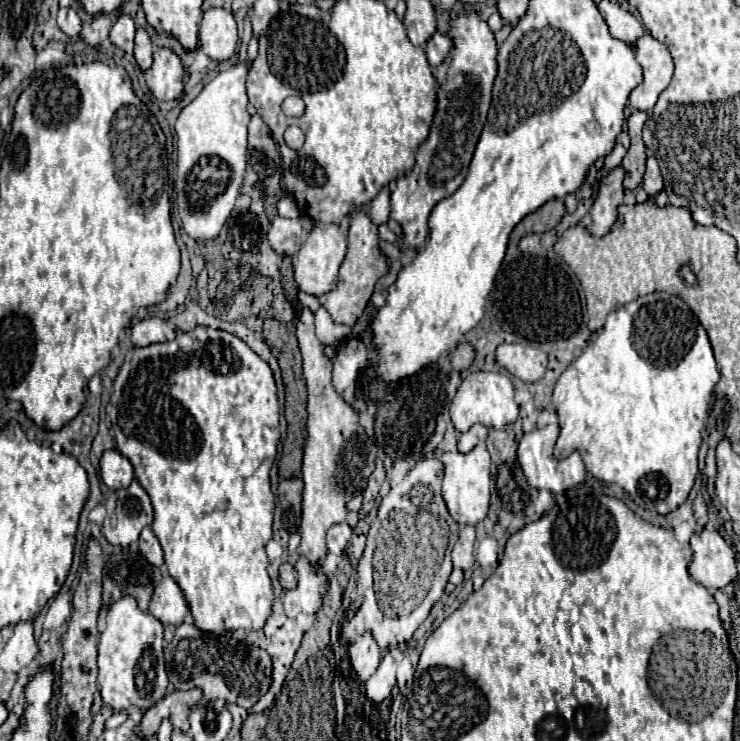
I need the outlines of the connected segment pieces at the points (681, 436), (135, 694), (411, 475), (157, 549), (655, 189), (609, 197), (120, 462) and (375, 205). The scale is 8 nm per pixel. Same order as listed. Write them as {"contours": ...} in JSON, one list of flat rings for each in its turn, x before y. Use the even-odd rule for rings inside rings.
{"contours":[[[667,292,639,296,611,312,603,332,559,376,553,390,553,404,561,426,555,456,567,458,575,450,583,452,585,468,597,480,619,484,635,504,669,514,687,500,693,488,701,430,707,424,709,396,717,380,719,370,711,342,689,306,679,296]],[[123,596,107,608,105,628,99,640,99,676,97,688,103,702,113,710,125,710,131,704,151,708,167,692,167,672,163,660,163,624,149,612,143,612,133,596]],[[423,456,383,498,379,516,371,524,379,525,379,532,371,528,357,567,363,604,345,628,349,642,369,630,383,650,405,644,425,622,431,606,443,596,451,576,451,548,459,538,459,524,445,508,441,482,443,462,435,456]],[[147,526,143,528,141,536,139,536,139,552,153,564,153,566,161,566,165,560,163,560,163,550,161,550,161,544,157,540,157,536,153,534,153,530]],[[653,156,647,158,647,172,645,172,645,178,643,178,643,190,655,198,661,190,663,190,663,178,661,178,661,170,659,170,659,164]],[[619,166,599,184,597,200,591,206,591,224,587,226,589,232,593,232,595,236,611,232,617,224,617,208,623,204,623,194,625,194,623,178,625,170,623,166]],[[117,450,103,452,99,472,101,472,101,478,103,478,105,486,111,488,111,490,127,488,135,478,131,462,125,456,121,456]],[[383,186,381,192,375,196,375,200,371,202,369,214,371,214,373,224,377,224,377,226,387,224,387,220,389,220,389,188,387,186]]]}

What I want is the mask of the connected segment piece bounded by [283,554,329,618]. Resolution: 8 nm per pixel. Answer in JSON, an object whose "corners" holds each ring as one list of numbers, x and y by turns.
{"corners":[[303,554,297,556,295,570,299,584,283,598,285,614,289,618,297,618,299,614,315,614,323,604,323,586,329,582,323,566,309,562]]}

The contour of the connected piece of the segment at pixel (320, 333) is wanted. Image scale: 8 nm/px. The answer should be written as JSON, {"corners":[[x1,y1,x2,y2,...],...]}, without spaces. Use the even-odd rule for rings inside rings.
{"corners":[[320,307,317,314,314,314,315,334,319,338,321,344,327,346,339,346,345,340,351,338,351,326,345,324,337,324,331,320,329,312,325,308]]}

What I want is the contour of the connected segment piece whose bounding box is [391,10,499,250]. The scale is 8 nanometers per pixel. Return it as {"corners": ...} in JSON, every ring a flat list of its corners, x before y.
{"corners":[[465,10,457,16,451,16,447,36,451,38,453,48,449,52,449,56,443,60,443,64,435,70,439,88,437,88,437,110,433,116,431,132,427,136,427,140,415,152,413,170,407,172,405,178,397,180,397,186,391,192,391,218,401,224,403,240,417,250,423,248,429,238,429,214,431,214,433,206,439,200,451,196,467,176,467,168,469,168,473,150,479,142,483,124,487,120,487,112,489,112,489,104,491,104,491,90,493,90,493,82,497,78,497,52,499,52,497,40,495,40,493,30,489,28,489,24,479,18,479,12]]}

